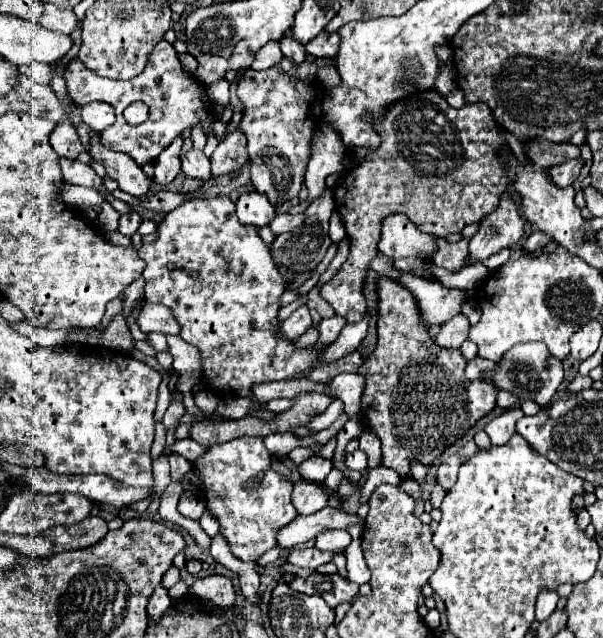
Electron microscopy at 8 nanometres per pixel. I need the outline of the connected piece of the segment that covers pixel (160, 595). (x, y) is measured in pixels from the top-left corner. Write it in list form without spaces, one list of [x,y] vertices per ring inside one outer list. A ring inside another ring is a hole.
[[[159,584],[153,594],[149,596],[149,604],[147,604],[147,614],[149,614],[149,620],[151,622],[159,622],[163,612],[171,606],[171,598],[167,594],[167,588],[163,584]]]

